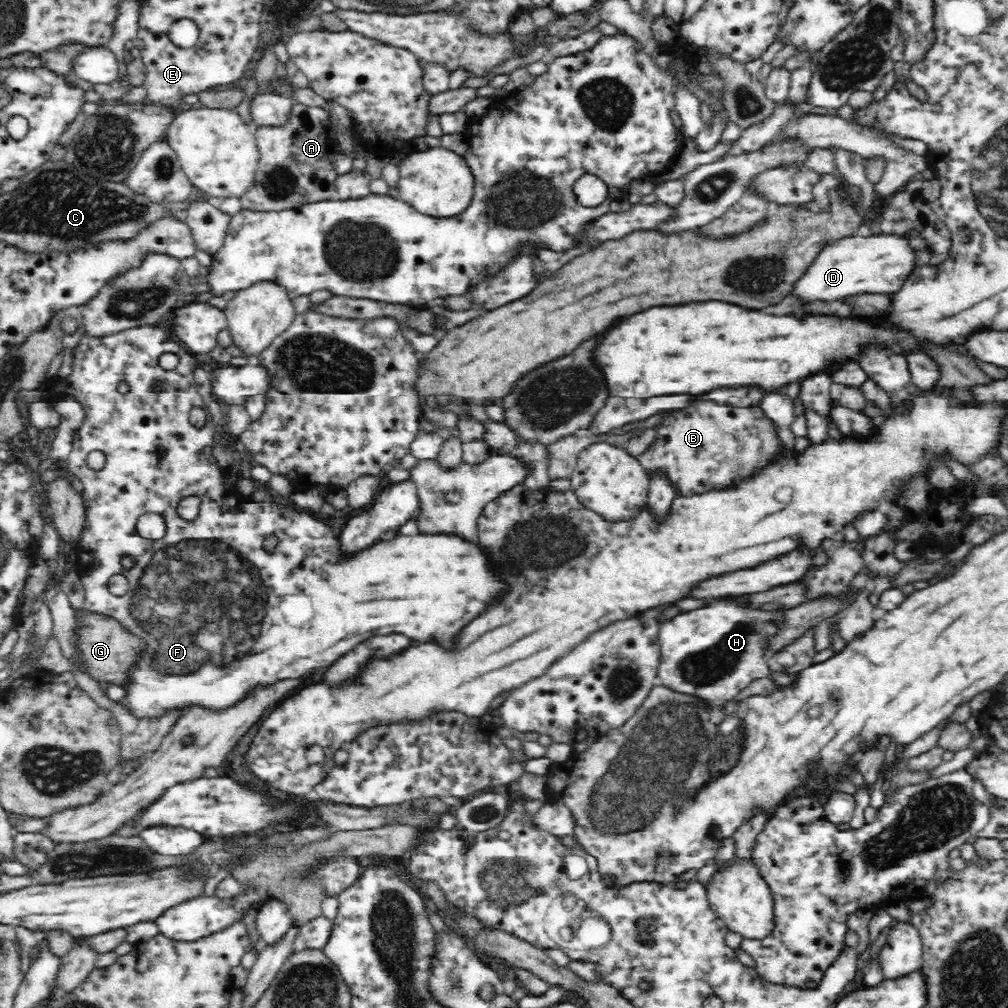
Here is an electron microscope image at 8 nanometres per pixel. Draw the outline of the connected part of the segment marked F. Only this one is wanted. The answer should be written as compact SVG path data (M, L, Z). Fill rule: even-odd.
M143 325L134 329L122 330L113 334L103 336L90 335L88 331L80 338L78 345L72 349L72 372L68 376L54 376L46 379L45 376L40 382L39 389L45 389L50 394L52 402L70 399L78 402L85 412L83 424L72 430L72 450L69 459L65 465L69 467L71 472L82 482L82 499L84 512L84 528L81 534L82 548L86 550L88 558L99 560L101 565L96 567L91 563L90 568L78 568L75 570L77 577L82 583L84 589L83 606L97 614L104 614L106 617L112 617L122 625L122 629L130 635L140 639L140 651L136 652L134 662L130 664L124 682L120 684L124 688L124 698L119 702L114 701L116 705L120 705L122 709L126 709L130 715L138 720L151 721L162 718L171 712L180 712L198 707L208 711L221 711L229 709L231 706L243 701L246 696L257 688L274 686L282 680L300 680L310 676L314 670L318 668L326 668L332 662L336 662L342 654L354 650L354 646L358 646L362 640L376 636L376 634L390 634L390 632L402 632L414 640L426 640L426 638L438 638L444 646L450 646L450 642L454 640L454 634L462 628L462 624L466 624L470 618L474 618L474 614L482 612L486 602L490 602L490 598L502 588L502 584L494 578L494 574L490 574L490 570L486 570L486 560L484 554L474 546L475 543L468 543L464 539L456 535L447 534L396 534L392 540L388 542L378 542L370 548L362 548L358 552L346 554L342 552L342 542L334 536L332 528L322 522L322 519L316 518L310 513L298 512L294 505L286 506L286 504L270 504L270 502L252 502L246 504L248 497L240 495L232 486L228 486L228 470L220 470L219 461L213 454L214 440L216 440L216 430L212 424L211 414L208 408L204 408L204 400L202 394L198 392L198 382L194 378L196 364L194 364L194 354L188 354L186 348L178 341L172 340L172 335L168 332L165 325ZM163 353L174 353L180 359L178 366L172 370L164 370L159 366L159 357ZM120 384L128 386L128 392L120 392ZM194 406L205 409L207 415L205 424L202 427L195 427L190 423L190 409ZM92 450L101 450L106 457L106 464L102 470L92 470L86 463L86 456ZM187 496L196 496L200 499L200 510L198 518L187 521L178 516L178 503ZM146 513L156 513L162 516L162 520L166 525L164 536L158 540L144 538L137 531L138 519ZM268 536L276 538L276 547L274 552L268 552L264 548L264 542ZM123 555L131 555L137 560L134 567L125 570L120 565ZM116 574L122 574L128 580L129 588L122 596L115 596L110 593L108 580ZM231 658L246 658L246 666L228 666L224 668L224 678L214 678L214 694L206 694L208 692L208 684L204 692L196 692L196 684L192 682L182 682L180 678L172 678L165 674L194 674L200 672L206 665L220 668L232 660Z

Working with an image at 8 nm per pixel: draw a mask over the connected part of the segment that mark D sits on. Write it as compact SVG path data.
M857 235L834 241L832 246L818 253L818 258L794 280L786 296L798 300L798 304L808 306L813 302L842 301L846 297L863 294L894 294L902 288L906 276L912 270L914 254L904 238L896 236L870 236L856 238Z

